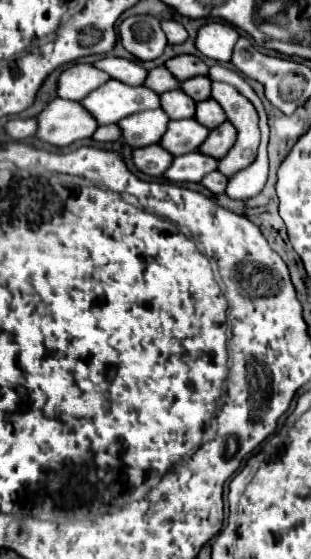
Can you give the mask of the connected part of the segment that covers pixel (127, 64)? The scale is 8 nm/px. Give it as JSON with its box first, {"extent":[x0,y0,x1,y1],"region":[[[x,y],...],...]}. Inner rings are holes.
{"extent":[94,58,148,84],"region":[[[100,58],[94,62],[96,68],[104,70],[110,74],[110,78],[116,80],[124,80],[124,84],[144,84],[148,70],[142,68],[138,62],[134,60],[126,60],[126,58]]]}

